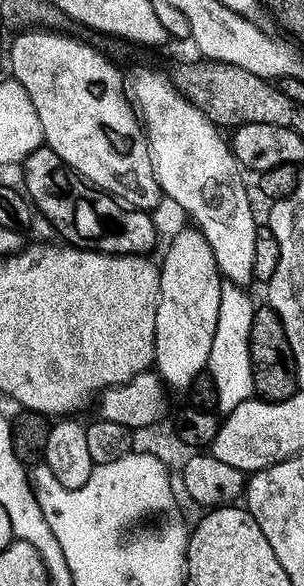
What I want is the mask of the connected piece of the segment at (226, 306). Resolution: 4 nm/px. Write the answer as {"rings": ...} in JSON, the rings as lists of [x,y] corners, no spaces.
{"rings":[[[225,284],[221,287],[221,299],[219,300],[219,320],[215,324],[215,338],[211,340],[211,356],[207,367],[207,374],[213,377],[213,382],[221,386],[222,411],[228,412],[237,405],[254,397],[253,377],[251,376],[251,356],[249,355],[249,329],[253,319],[255,302],[248,298],[242,287]]]}

